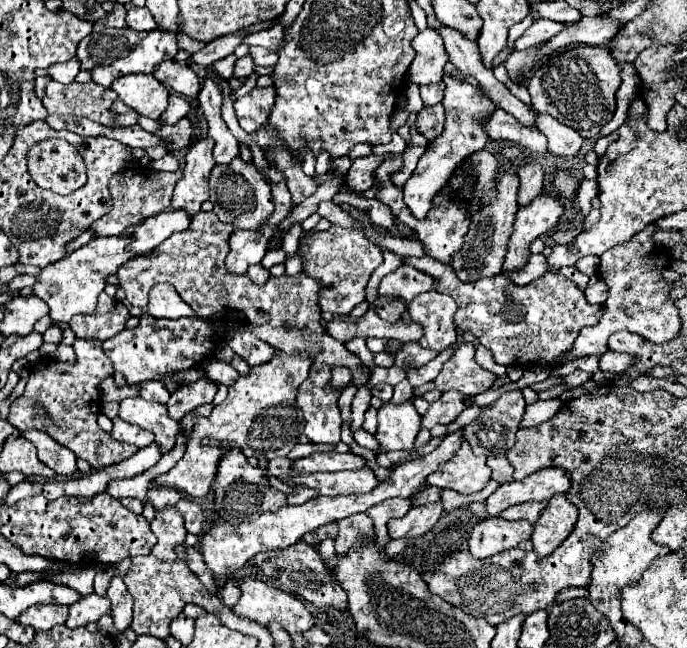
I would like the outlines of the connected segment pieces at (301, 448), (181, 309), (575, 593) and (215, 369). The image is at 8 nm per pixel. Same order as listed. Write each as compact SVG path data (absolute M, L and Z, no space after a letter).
M296 444L287 456L290 460L294 461L302 457L306 457L316 452L328 452L334 450L334 444Z
M158 283L150 289L150 301L146 309L152 317L164 317L164 319L178 319L192 315L192 309L182 301L182 297L176 293L176 289L170 283Z
M569 587L561 591L555 603L561 603L566 600L570 600L577 597L588 597L588 596L589 596L589 592L587 588Z
M218 359L208 363L204 373L210 381L214 381L218 385L228 385L228 387L234 385L236 379L238 379L238 371L230 363L224 363L224 361L218 361Z

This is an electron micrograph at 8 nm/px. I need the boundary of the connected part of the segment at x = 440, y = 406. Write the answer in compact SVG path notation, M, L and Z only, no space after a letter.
M450 389L450 391L442 393L442 397L438 401L434 401L430 405L430 409L426 411L426 415L422 417L422 427L432 429L438 423L440 425L452 423L462 413L462 409L466 407L464 399L466 399L466 395L462 395L456 389Z

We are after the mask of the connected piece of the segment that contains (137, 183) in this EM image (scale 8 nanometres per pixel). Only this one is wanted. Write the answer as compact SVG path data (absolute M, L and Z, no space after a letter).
M132 167L132 169L116 173L108 181L108 189L112 193L114 207L108 215L98 219L92 225L92 229L96 231L98 237L122 235L122 233L126 233L128 227L142 223L142 219L148 219L152 215L158 215L160 211L166 211L170 207L170 201L172 201L174 185L180 177L182 177L182 169L176 171L176 173L164 173L164 171L156 171L152 167Z

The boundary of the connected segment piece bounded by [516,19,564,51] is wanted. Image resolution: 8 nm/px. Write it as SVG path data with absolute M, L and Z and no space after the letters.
M536 19L532 27L528 27L524 31L524 35L516 41L516 49L522 51L522 47L534 47L534 43L542 43L546 39L550 39L552 35L562 31L562 23L550 21L550 19Z

